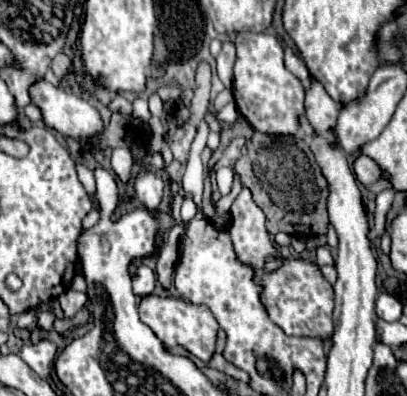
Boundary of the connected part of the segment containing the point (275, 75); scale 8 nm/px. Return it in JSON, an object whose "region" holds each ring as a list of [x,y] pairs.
{"region":[[[238,33],[234,39],[238,57],[234,63],[234,99],[248,123],[270,135],[296,135],[296,117],[304,113],[304,87],[284,67],[284,49],[272,33]]]}

